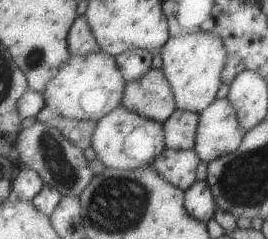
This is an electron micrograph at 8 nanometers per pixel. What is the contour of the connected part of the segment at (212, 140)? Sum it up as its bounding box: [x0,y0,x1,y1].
[193,98,244,163]

